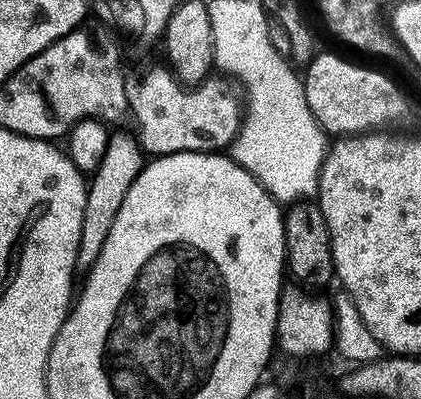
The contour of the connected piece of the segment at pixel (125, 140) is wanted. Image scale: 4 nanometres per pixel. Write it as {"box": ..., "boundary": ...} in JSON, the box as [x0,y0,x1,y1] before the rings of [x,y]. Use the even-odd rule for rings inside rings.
{"box":[77,132,144,271],"boundary":[[[115,132],[111,136],[108,151],[100,167],[88,181],[84,223],[80,223],[80,247],[78,248],[77,268],[82,271],[89,271],[96,263],[104,247],[104,239],[108,239],[108,231],[112,231],[112,223],[116,223],[116,215],[124,203],[124,195],[128,195],[128,187],[132,187],[136,175],[140,175],[144,164],[141,145],[129,132],[126,133]]]}

